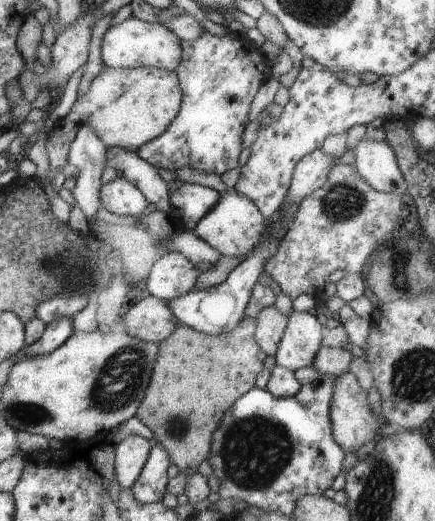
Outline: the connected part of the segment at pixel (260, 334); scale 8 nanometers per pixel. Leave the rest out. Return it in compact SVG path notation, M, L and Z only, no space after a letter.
M272 305L260 310L254 319L253 337L256 344L264 351L266 356L274 356L278 341L284 332L287 317L279 313Z

